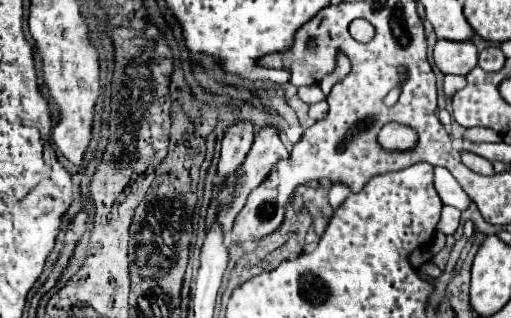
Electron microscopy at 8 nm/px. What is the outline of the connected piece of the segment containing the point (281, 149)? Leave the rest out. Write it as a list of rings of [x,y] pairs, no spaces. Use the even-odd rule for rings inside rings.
[[[268,125],[268,127],[262,127],[256,137],[254,137],[254,143],[252,143],[252,149],[248,151],[246,155],[246,161],[242,163],[242,181],[240,185],[236,187],[236,199],[234,199],[234,205],[232,209],[228,207],[228,211],[222,217],[222,223],[224,223],[224,229],[226,229],[226,235],[230,233],[230,227],[234,223],[234,219],[230,219],[230,215],[236,215],[240,211],[240,207],[246,203],[246,197],[252,189],[256,189],[270,173],[270,169],[280,161],[280,159],[288,159],[290,153],[286,151],[286,147],[282,145],[280,141],[280,135],[278,135],[278,127],[274,125]]]

